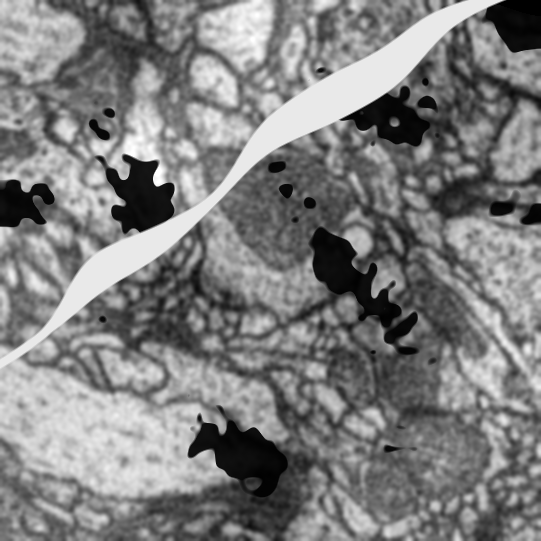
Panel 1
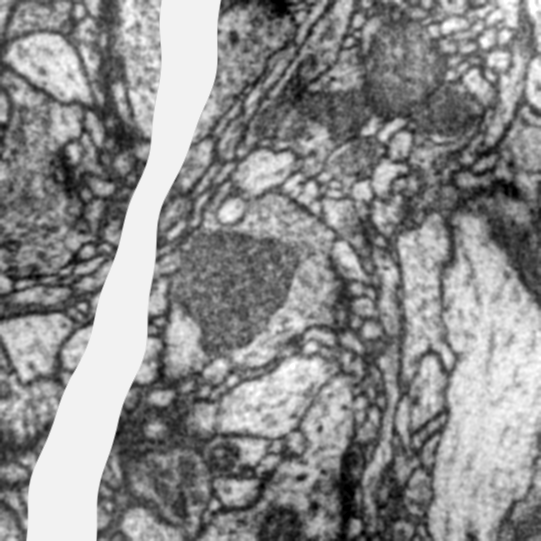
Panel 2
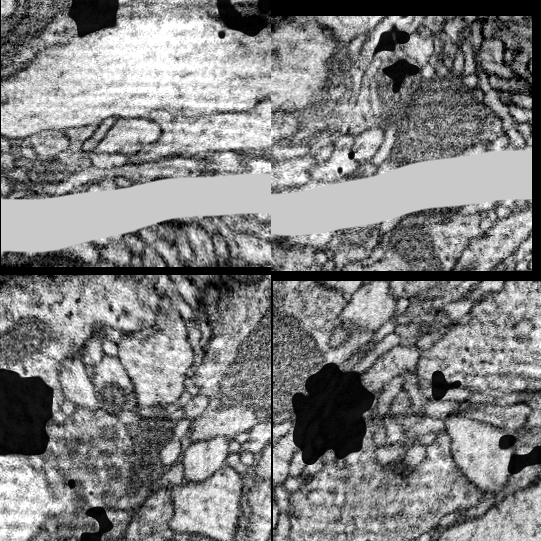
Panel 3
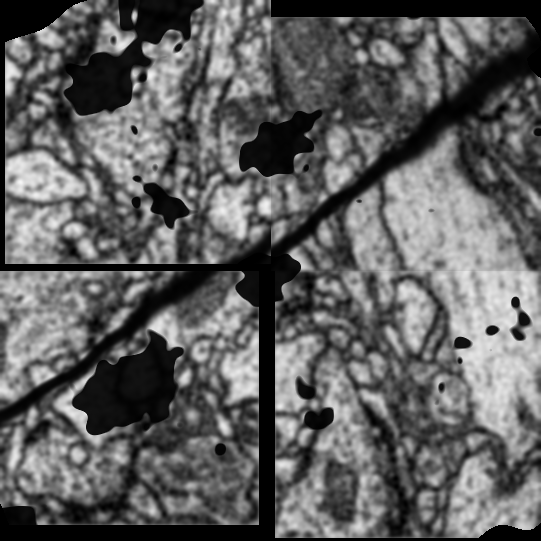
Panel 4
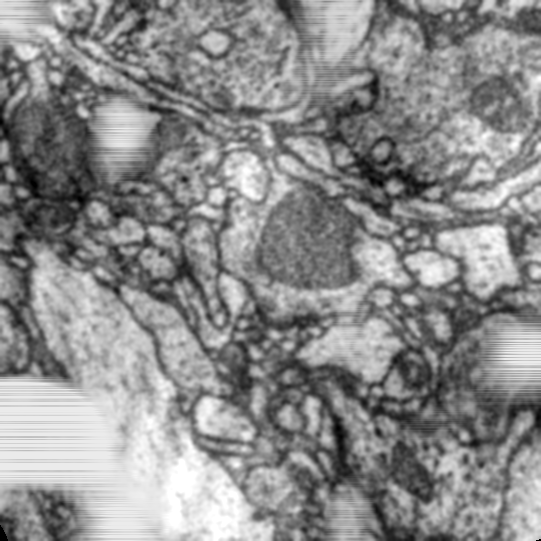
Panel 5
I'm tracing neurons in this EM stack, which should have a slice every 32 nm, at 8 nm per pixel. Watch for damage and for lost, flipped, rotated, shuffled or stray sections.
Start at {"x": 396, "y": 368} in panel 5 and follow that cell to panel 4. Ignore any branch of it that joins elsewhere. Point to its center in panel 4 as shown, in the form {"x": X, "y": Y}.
{"x": 253, "y": 423}

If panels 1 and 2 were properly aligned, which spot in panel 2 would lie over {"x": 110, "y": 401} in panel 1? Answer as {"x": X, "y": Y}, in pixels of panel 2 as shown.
{"x": 457, "y": 410}

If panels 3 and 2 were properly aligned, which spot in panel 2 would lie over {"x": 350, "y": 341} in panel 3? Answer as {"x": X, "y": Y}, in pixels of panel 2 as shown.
{"x": 222, "y": 203}

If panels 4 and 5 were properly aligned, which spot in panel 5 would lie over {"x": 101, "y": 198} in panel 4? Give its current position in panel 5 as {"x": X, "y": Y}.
{"x": 323, "y": 78}

